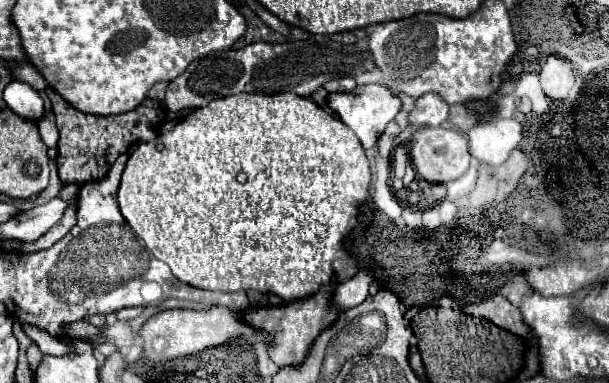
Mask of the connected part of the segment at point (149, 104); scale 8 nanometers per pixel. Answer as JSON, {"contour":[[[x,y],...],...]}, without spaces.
{"contour":[[[53,88],[45,90],[55,112],[57,128],[59,128],[59,156],[57,156],[57,168],[59,168],[59,180],[61,184],[89,184],[93,180],[105,178],[105,172],[113,166],[117,156],[129,154],[137,142],[147,142],[157,136],[161,130],[161,124],[165,120],[165,110],[159,100],[147,98],[141,102],[139,108],[117,114],[117,116],[93,116],[93,114],[81,114],[75,110],[67,100],[63,100]]]}

